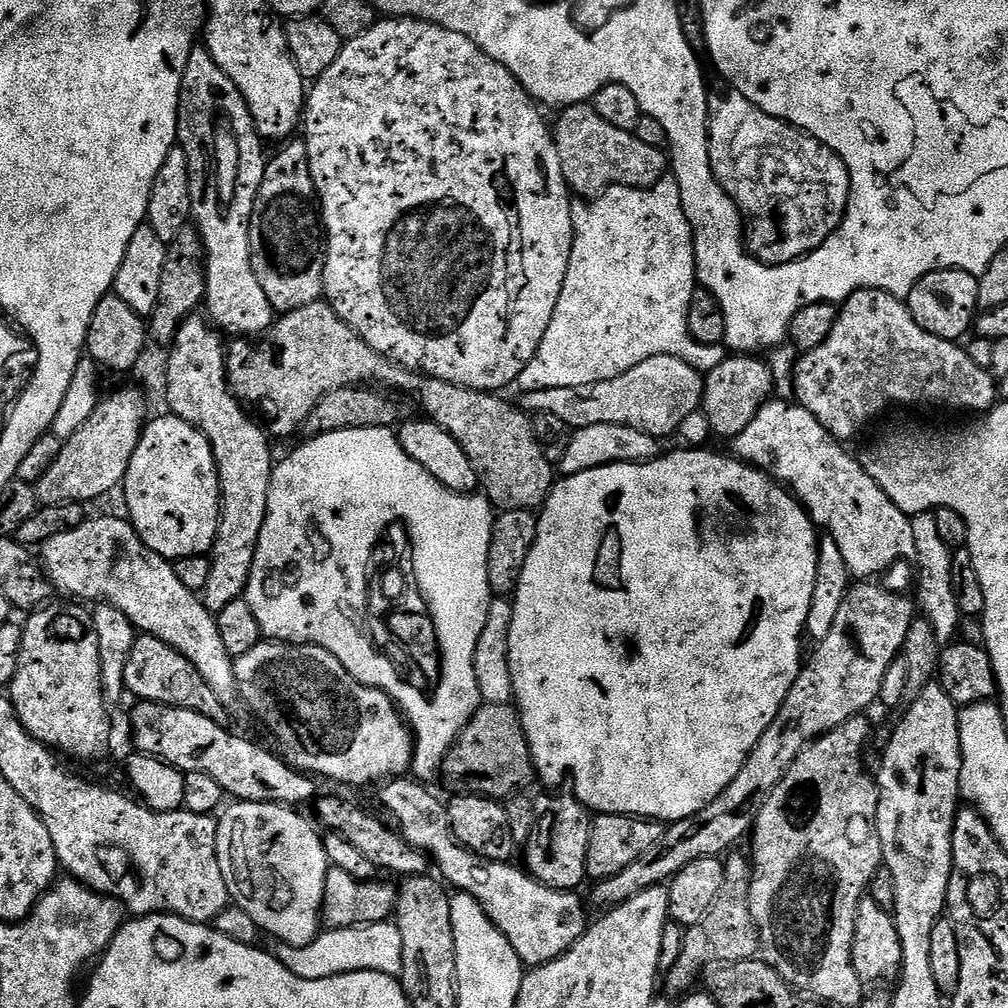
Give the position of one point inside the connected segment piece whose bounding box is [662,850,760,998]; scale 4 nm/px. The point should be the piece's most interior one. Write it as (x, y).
(727, 934)

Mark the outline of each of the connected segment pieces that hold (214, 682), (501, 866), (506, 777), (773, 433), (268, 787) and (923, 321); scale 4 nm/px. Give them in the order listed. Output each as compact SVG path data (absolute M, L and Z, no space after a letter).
M114 517L85 519L82 526L71 528L47 540L42 546L42 552L44 574L52 581L57 593L65 592L68 596L77 596L80 599L77 601L80 602L92 600L91 602L113 604L118 610L122 610L122 614L126 614L126 618L130 618L130 622L141 633L174 646L174 650L190 658L198 674L206 678L210 690L218 694L218 702L222 702L225 708L232 710L235 709L235 704L241 703L240 691L236 685L236 661L226 650L222 634L218 634L215 615L197 593L182 586L175 567L164 556L159 556L144 545L132 523Z
M397 778L387 781L381 788L384 789L380 792L380 800L384 803L385 810L397 820L395 823L398 825L400 835L404 836L406 842L410 842L412 847L429 856L435 871L453 889L456 887L457 893L474 898L474 902L482 906L482 910L488 915L490 922L494 922L494 926L506 938L506 942L514 946L514 954L518 954L521 964L525 966L549 964L551 960L557 960L563 952L570 951L583 938L590 927L590 919L588 920L587 914L584 913L584 904L576 897L575 891L559 892L556 888L539 884L533 876L528 875L523 867L515 868L515 863L503 860L484 860L474 855L468 848L458 844L454 830L450 826L445 801L443 799L440 801L428 789L431 787L425 786L421 781L415 778Z
M481 703L460 732L442 769L442 781L449 788L449 793L457 796L491 796L501 802L521 790L528 790L526 788L536 779L536 764L532 760L526 730L512 704L494 706Z
M779 398L769 400L762 406L762 410L758 410L754 422L750 422L750 426L742 430L742 434L735 436L731 444L730 452L736 459L760 469L790 489L792 495L804 505L817 529L823 530L837 542L846 566L857 581L876 578L879 572L894 567L899 560L911 561L915 557L913 517L898 510L898 506L890 502L882 486L878 486L874 478L866 474L863 463L857 457L855 460L854 457L847 456L844 453L845 445L835 440L824 429L822 422L818 422L818 418L814 418L814 414L810 414L810 410L806 410L798 402Z
M140 702L132 712L132 736L136 739L135 747L148 756L156 756L165 760L170 766L174 766L180 772L197 772L198 774L210 774L218 778L218 786L224 788L229 797L240 802L250 804L283 804L285 806L300 806L315 801L317 781L307 772L293 768L283 755L275 756L268 748L247 740L244 736L235 736L223 724L214 722L202 714L198 714L189 708L167 708L165 704L149 704Z
M943 268L922 277L910 290L906 303L910 314L914 314L914 322L918 322L926 334L960 342L973 331L976 317L981 311L978 302L979 285L980 281L975 276L957 268Z

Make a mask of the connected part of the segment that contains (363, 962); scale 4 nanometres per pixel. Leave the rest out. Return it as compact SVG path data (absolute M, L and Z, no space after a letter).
M385 922L382 924L361 924L358 928L328 928L321 931L307 946L290 946L280 944L275 949L276 959L290 970L298 978L317 980L318 978L334 978L338 974L347 972L381 972L387 976L399 977L402 970L402 934L398 934L395 923Z

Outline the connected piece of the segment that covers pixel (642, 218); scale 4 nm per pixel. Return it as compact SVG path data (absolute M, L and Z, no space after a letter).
M665 174L652 188L614 186L587 200L577 199L572 205L574 238L570 250L570 266L554 318L546 326L546 334L534 358L522 370L518 384L524 392L554 386L590 386L618 378L626 370L634 370L646 358L673 356L682 358L694 370L707 374L726 359L724 344L700 344L688 329L688 311L695 294L696 251L692 227L682 210L682 194L676 177Z

